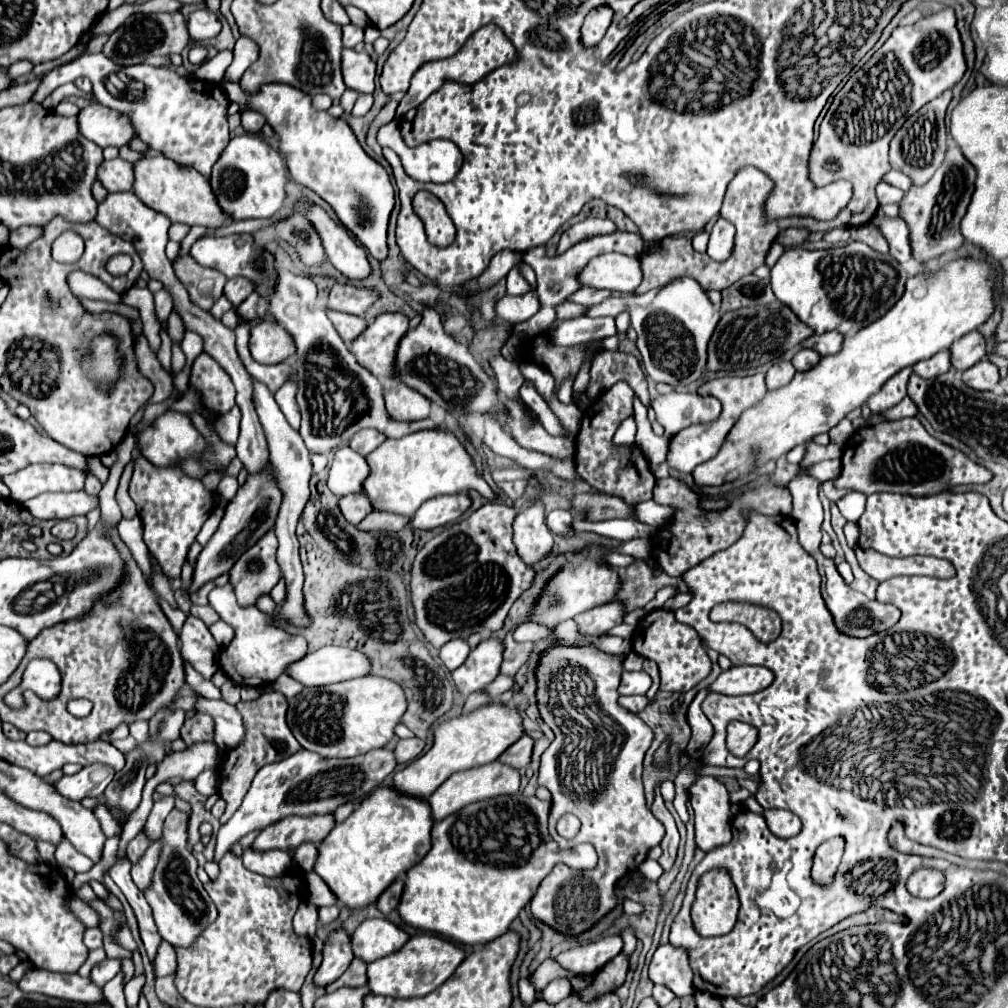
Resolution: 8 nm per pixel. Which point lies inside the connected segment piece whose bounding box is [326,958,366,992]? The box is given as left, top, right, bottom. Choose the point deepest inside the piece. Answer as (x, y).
(355, 976)

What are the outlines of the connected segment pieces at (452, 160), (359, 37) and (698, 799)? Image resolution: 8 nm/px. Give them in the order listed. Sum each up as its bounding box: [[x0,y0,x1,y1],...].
[[378,120,464,184],[342,24,364,48],[690,776,732,852]]

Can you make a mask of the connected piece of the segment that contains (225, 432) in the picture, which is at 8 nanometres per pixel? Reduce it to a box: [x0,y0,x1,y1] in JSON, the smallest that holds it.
[214,406,240,444]

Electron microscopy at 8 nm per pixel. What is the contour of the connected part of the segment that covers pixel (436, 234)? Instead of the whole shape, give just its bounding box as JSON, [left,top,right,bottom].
[412,192,456,248]

